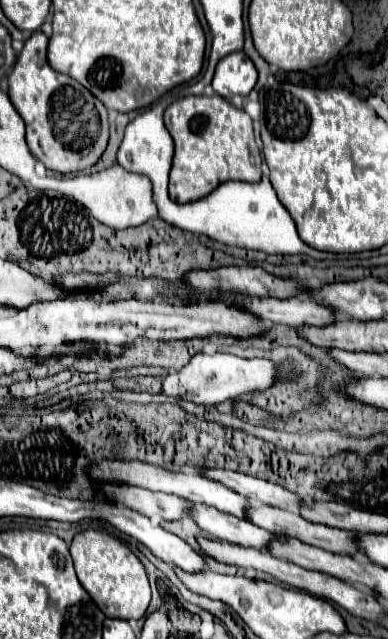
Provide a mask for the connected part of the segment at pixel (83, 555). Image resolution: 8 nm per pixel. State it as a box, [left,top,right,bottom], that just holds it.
[70,530,150,620]

